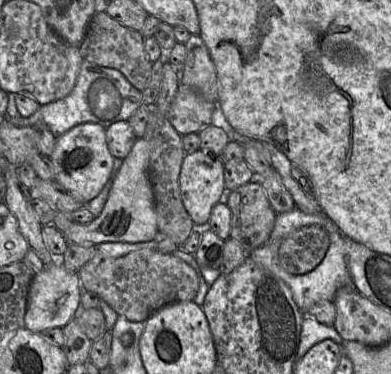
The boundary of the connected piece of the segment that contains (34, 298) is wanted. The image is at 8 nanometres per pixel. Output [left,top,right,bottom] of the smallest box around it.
[24,259,83,332]

